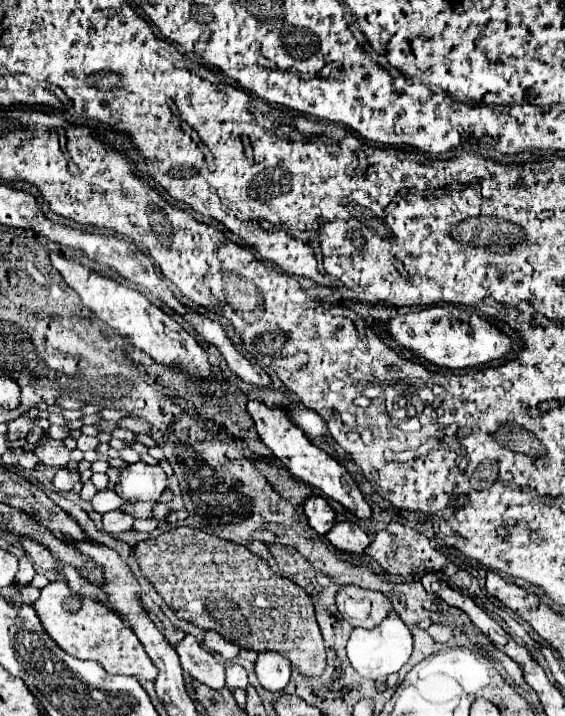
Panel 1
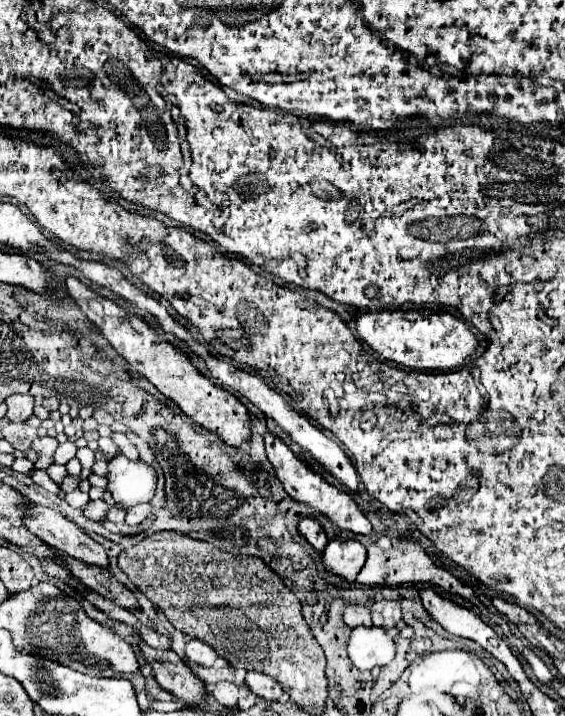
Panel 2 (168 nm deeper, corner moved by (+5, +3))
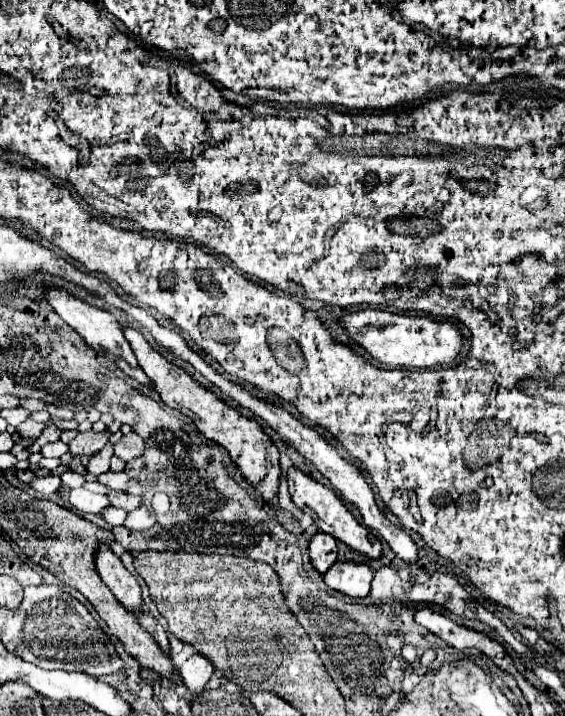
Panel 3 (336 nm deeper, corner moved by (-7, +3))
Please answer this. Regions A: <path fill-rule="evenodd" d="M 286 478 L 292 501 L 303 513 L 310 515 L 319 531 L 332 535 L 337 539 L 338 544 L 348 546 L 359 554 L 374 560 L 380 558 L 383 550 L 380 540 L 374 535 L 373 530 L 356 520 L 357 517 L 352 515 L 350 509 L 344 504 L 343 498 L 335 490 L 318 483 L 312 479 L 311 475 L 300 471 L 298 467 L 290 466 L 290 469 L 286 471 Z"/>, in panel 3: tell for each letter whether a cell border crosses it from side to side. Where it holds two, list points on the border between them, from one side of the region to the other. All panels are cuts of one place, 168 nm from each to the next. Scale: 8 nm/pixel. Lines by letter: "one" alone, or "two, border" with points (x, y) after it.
A: one

